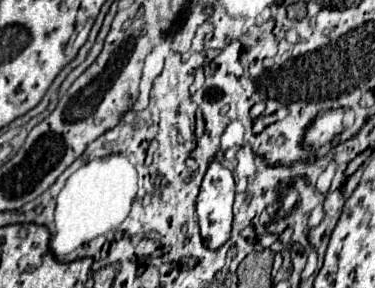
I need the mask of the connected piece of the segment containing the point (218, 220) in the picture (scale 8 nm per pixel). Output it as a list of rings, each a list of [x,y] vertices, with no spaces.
[[[214,157],[202,179],[196,203],[200,233],[210,249],[218,249],[230,235],[234,193],[232,171]]]

